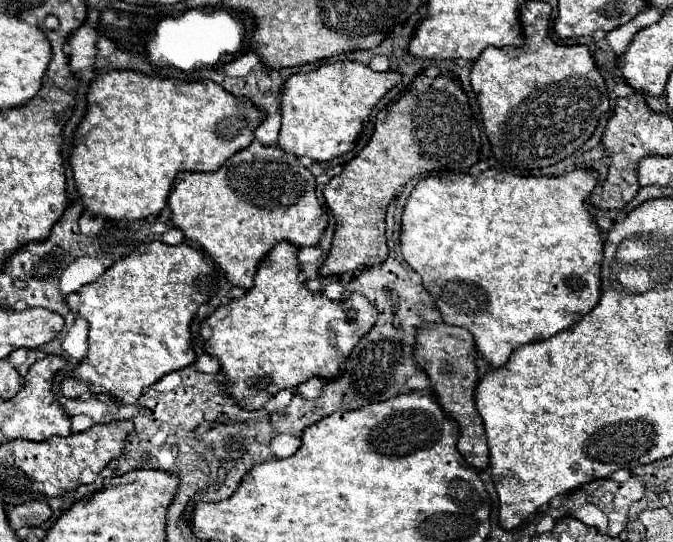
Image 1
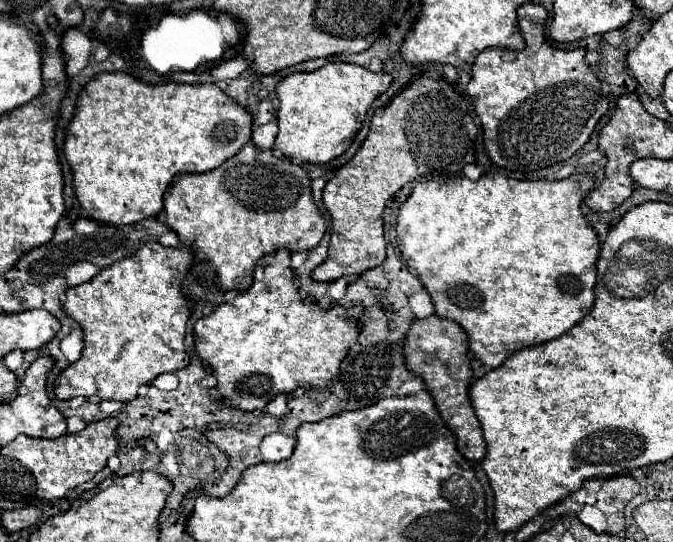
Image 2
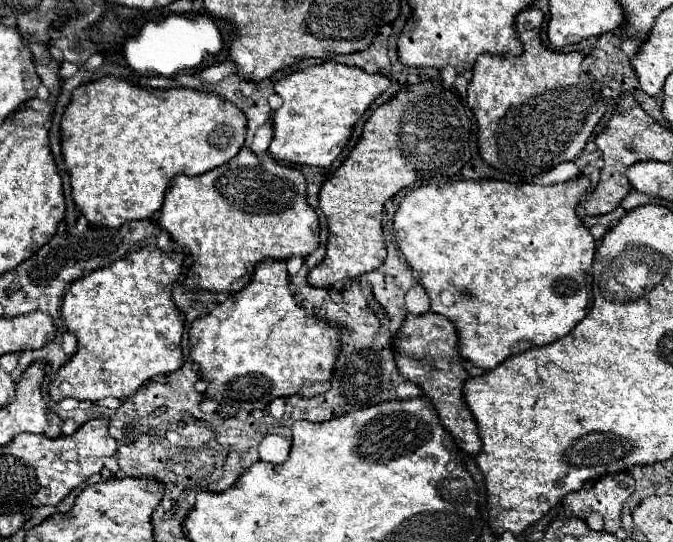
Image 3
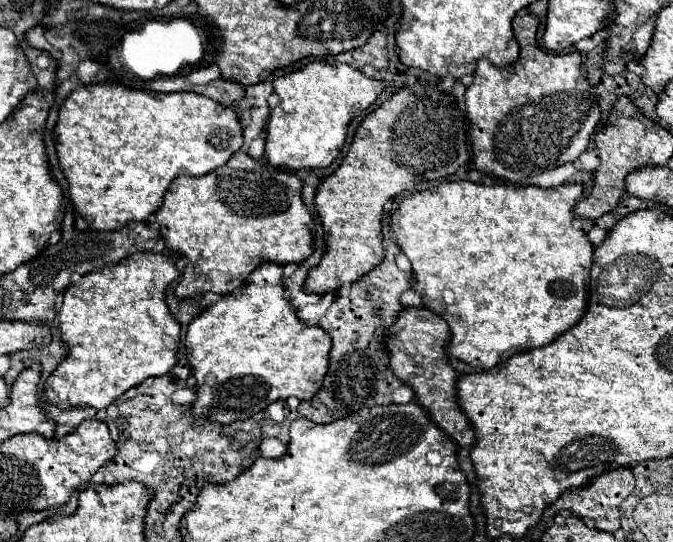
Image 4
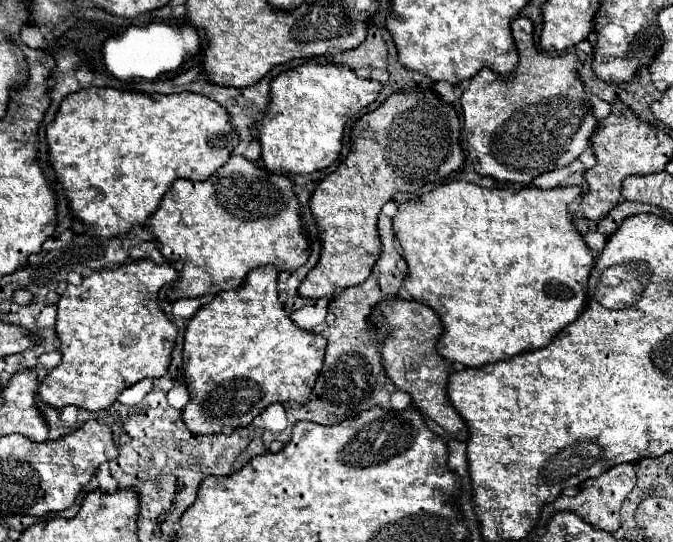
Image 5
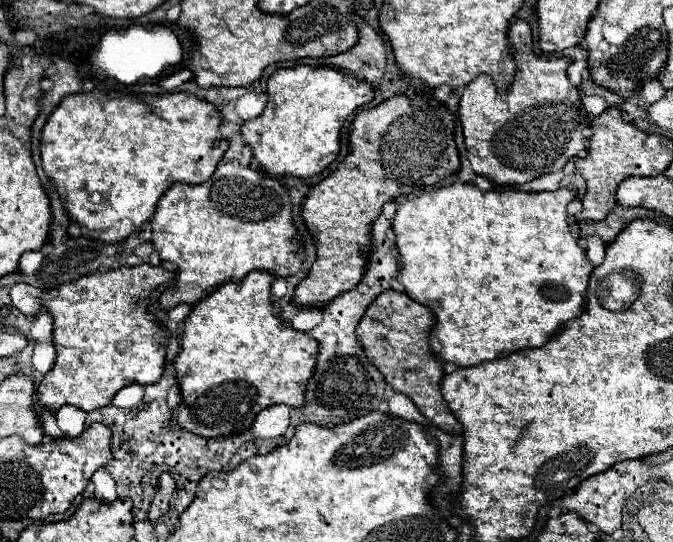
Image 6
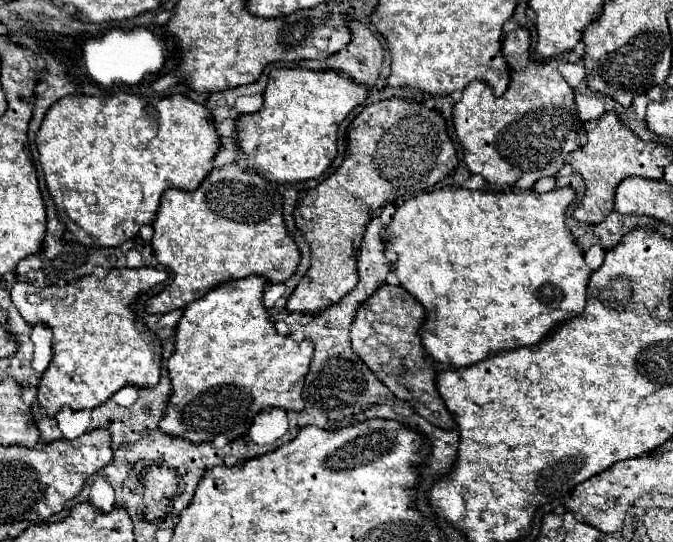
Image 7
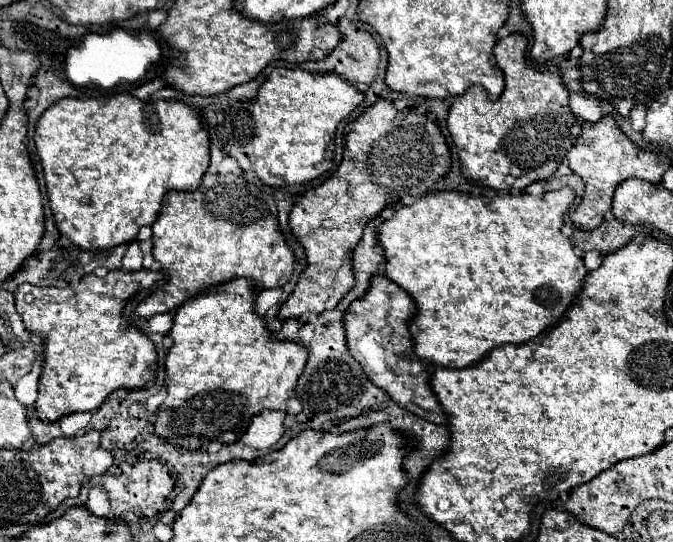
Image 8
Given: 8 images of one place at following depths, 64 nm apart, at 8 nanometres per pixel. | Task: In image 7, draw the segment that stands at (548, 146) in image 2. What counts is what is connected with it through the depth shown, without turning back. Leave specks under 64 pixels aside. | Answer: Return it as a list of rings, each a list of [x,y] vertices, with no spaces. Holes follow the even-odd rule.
[[[518,26],[516,30],[506,34],[502,42],[502,56],[508,60],[512,68],[512,80],[508,90],[504,92],[504,96],[496,98],[486,82],[470,82],[464,88],[460,102],[456,102],[454,106],[454,128],[464,148],[464,160],[472,174],[480,174],[496,190],[514,186],[518,190],[528,190],[536,180],[558,174],[568,154],[580,148],[578,132],[582,130],[582,120],[578,118],[574,104],[574,88],[564,80],[564,76],[558,70],[560,60],[532,60],[528,28]]]

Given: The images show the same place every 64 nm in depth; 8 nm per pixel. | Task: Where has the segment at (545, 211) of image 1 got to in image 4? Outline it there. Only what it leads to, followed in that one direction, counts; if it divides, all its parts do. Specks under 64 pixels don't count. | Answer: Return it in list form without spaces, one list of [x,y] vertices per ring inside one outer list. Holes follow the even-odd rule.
[[[460,180],[460,182],[444,182],[432,190],[416,192],[412,196],[406,196],[400,202],[400,208],[390,216],[390,226],[394,230],[396,244],[402,248],[402,252],[412,262],[414,290],[424,296],[426,308],[442,316],[452,330],[452,340],[448,344],[448,354],[452,358],[458,358],[474,368],[488,370],[500,362],[506,362],[512,354],[526,352],[526,350],[540,348],[540,346],[554,342],[558,336],[568,332],[584,316],[586,306],[588,306],[588,282],[590,282],[594,246],[588,240],[584,230],[572,226],[574,222],[572,208],[580,196],[582,196],[582,184],[562,184],[556,188],[540,188],[540,186],[514,186],[514,184],[486,186],[486,184],[476,184],[470,180]]]

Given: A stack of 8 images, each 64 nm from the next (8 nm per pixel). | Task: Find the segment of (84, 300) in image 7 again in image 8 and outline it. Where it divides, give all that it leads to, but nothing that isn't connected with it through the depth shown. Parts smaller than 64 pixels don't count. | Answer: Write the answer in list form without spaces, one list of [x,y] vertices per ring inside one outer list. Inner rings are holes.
[[[122,268],[110,270],[104,278],[88,274],[78,284],[65,288],[38,288],[32,284],[20,284],[14,292],[16,310],[24,320],[24,326],[30,334],[38,334],[46,346],[44,368],[38,384],[38,400],[36,414],[44,422],[56,422],[72,412],[92,412],[96,410],[114,390],[118,388],[146,388],[156,382],[158,370],[158,352],[154,342],[130,324],[122,312],[128,298],[132,298],[138,290],[150,288],[156,280],[162,278],[162,272],[154,270],[134,270],[126,272]]]

